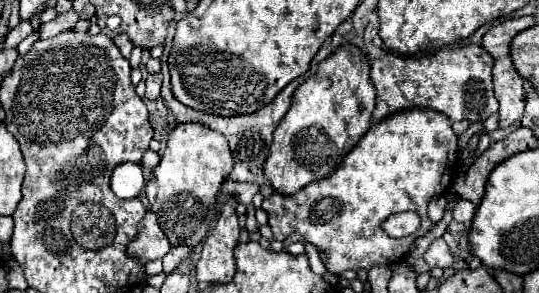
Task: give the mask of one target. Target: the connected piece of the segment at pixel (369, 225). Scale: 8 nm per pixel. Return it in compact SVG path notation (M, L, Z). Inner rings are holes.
M406 109L402 113L392 113L390 117L374 123L368 133L358 141L358 145L342 159L342 165L326 179L318 179L294 195L272 193L264 199L262 209L268 213L268 223L278 241L286 241L288 235L300 233L318 251L326 253L326 269L334 275L354 269L370 269L374 265L394 265L404 261L410 245L432 229L428 219L428 201L436 195L444 195L450 189L458 167L458 137L452 131L452 123L444 113L432 109ZM400 211L420 213L420 227L410 237L394 239L386 235L382 223Z

